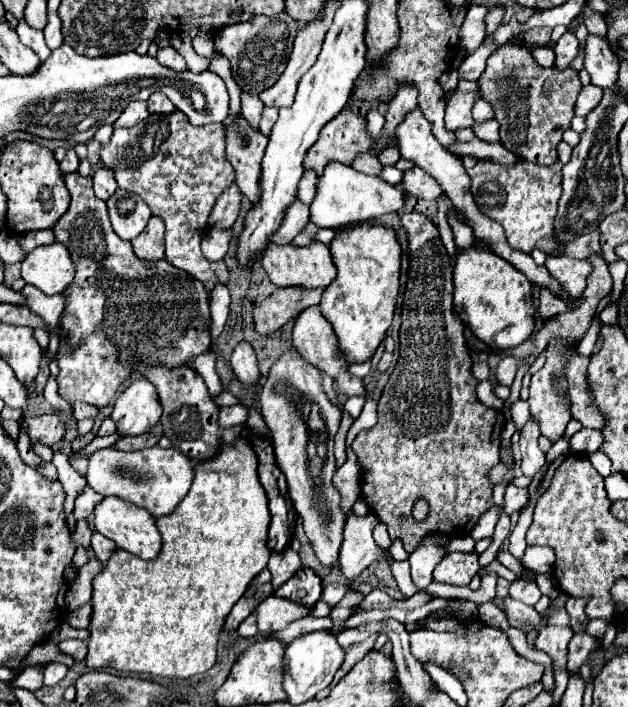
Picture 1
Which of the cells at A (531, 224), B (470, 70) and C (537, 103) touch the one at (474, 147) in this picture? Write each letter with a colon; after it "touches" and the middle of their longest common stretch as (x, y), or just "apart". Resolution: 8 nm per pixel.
A: touches (499, 161)
B: apart
C: touches (508, 150)

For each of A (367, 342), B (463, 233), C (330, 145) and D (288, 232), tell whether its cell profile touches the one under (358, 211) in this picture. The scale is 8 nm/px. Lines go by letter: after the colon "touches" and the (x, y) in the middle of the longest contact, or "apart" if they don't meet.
A: touches (352, 224)
B: apart
C: touches (334, 160)
D: touches (309, 213)

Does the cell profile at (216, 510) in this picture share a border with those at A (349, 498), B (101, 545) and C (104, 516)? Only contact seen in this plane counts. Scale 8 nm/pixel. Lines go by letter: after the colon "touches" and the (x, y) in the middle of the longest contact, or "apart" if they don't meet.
A: apart
B: touches (109, 556)
C: touches (140, 556)

